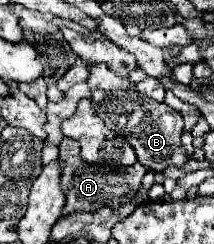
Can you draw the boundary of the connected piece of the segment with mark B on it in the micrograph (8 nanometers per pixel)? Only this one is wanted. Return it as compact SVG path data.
M104 63L90 65L88 87L92 91L92 103L96 113L106 121L106 125L120 133L136 151L138 161L152 171L162 171L168 165L184 167L188 163L188 153L180 143L180 135L184 131L184 119L178 111L168 107L166 103L152 101L136 91L130 81L116 77Z

